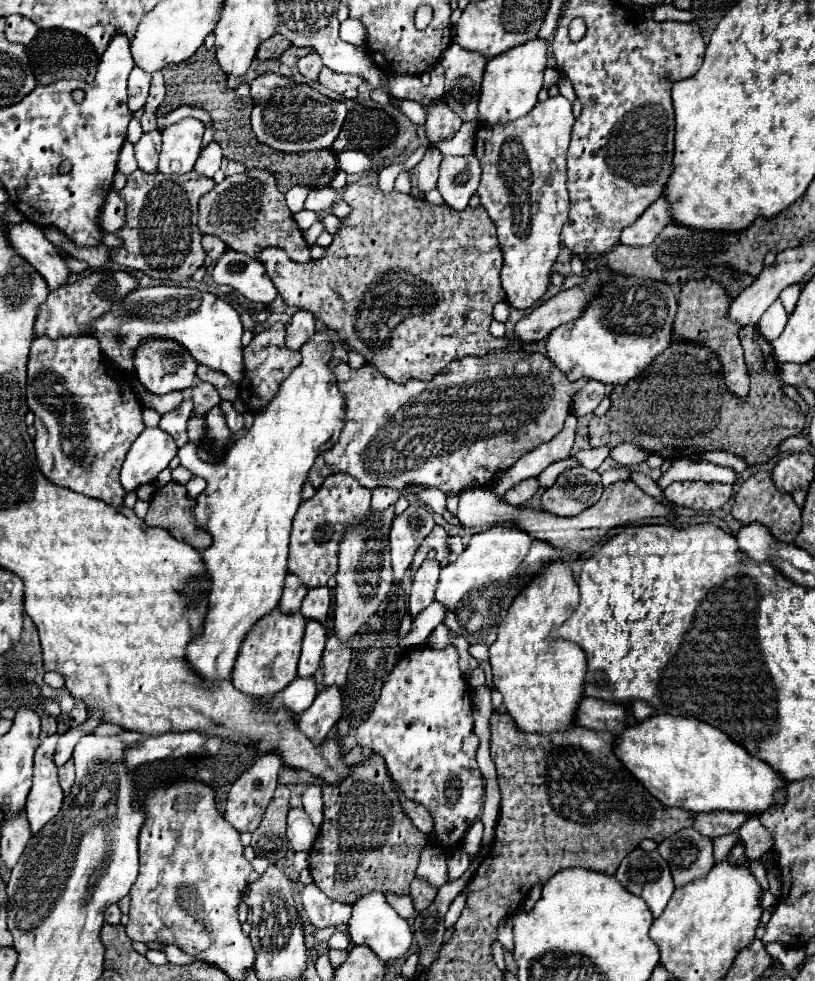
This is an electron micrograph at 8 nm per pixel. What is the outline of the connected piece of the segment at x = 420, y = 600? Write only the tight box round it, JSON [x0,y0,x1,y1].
[408,559,440,617]

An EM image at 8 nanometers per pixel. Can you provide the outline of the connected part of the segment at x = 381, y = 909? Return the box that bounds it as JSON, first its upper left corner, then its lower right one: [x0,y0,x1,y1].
[348,891,412,961]

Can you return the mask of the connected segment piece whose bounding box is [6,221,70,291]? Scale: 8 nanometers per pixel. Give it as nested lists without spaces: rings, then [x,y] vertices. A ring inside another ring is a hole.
[[[30,221],[20,225],[6,225],[10,243],[16,253],[34,265],[34,269],[44,277],[48,289],[54,291],[68,281],[70,269],[66,261],[58,255],[58,249],[44,237],[44,231]]]

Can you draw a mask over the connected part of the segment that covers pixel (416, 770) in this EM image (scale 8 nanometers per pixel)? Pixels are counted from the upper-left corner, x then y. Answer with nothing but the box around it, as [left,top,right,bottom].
[356,645,484,849]

